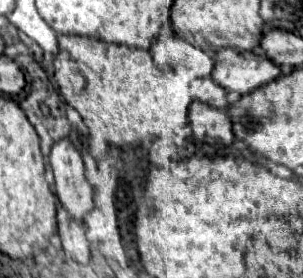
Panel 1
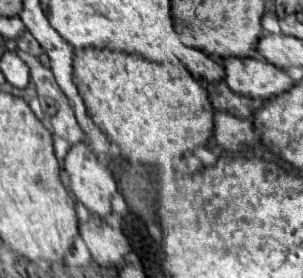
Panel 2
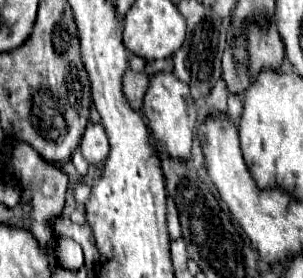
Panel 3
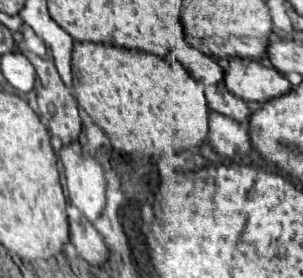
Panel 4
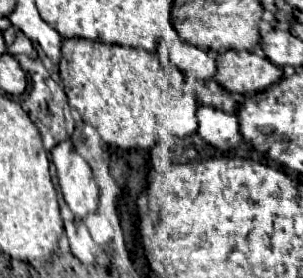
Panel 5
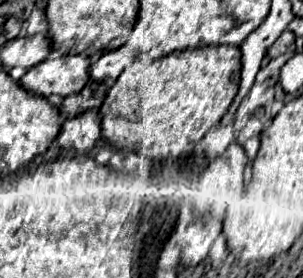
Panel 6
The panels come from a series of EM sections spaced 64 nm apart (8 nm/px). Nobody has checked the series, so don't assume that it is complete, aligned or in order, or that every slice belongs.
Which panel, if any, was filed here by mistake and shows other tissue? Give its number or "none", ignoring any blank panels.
3

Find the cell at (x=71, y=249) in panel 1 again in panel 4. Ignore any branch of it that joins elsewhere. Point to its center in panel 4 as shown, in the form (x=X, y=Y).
(x=92, y=246)

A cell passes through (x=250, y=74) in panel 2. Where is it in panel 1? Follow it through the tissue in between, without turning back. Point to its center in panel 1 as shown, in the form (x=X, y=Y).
(x=239, y=71)

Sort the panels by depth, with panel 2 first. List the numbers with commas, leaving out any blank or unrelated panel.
2, 6, 4, 5, 1

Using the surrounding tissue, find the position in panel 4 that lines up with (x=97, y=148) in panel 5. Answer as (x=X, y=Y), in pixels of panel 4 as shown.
(x=101, y=149)

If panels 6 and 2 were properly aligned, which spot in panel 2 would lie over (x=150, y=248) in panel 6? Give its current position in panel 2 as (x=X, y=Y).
(x=145, y=249)

